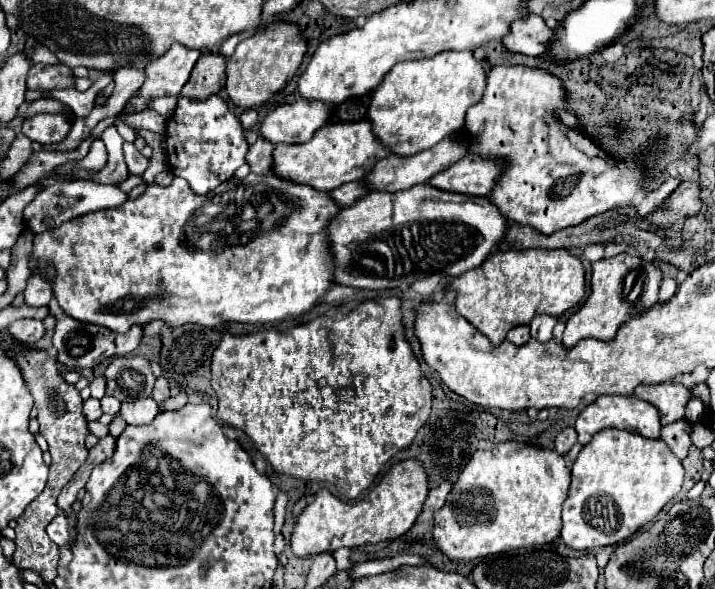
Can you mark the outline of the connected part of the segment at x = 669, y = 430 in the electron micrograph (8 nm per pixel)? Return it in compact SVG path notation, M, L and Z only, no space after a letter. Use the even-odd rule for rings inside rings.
M681 419L671 425L661 427L661 439L669 445L669 449L679 457L685 459L687 451L691 447L691 437L689 437L689 421Z

